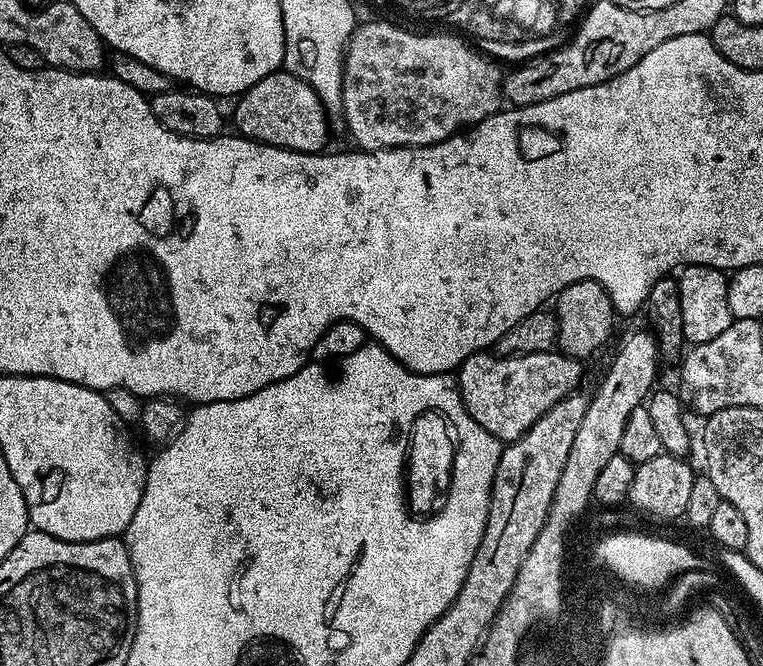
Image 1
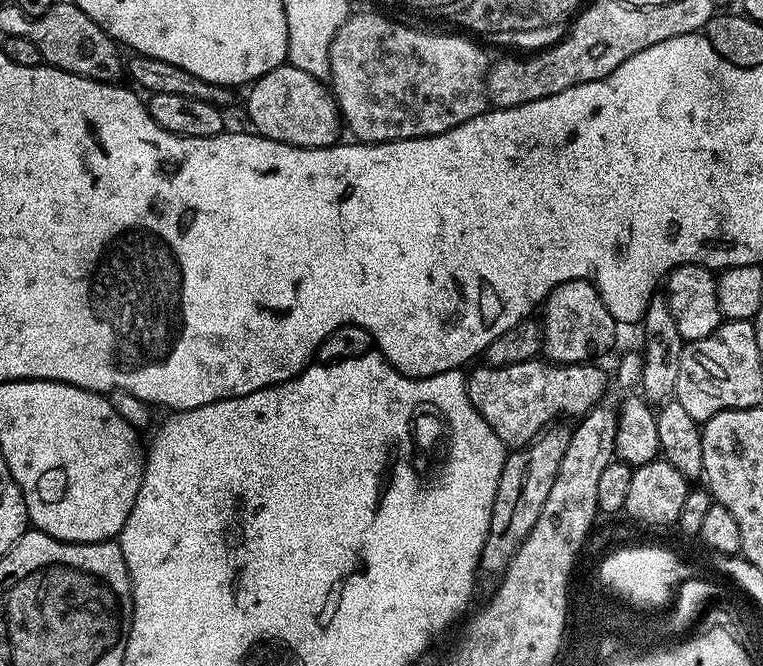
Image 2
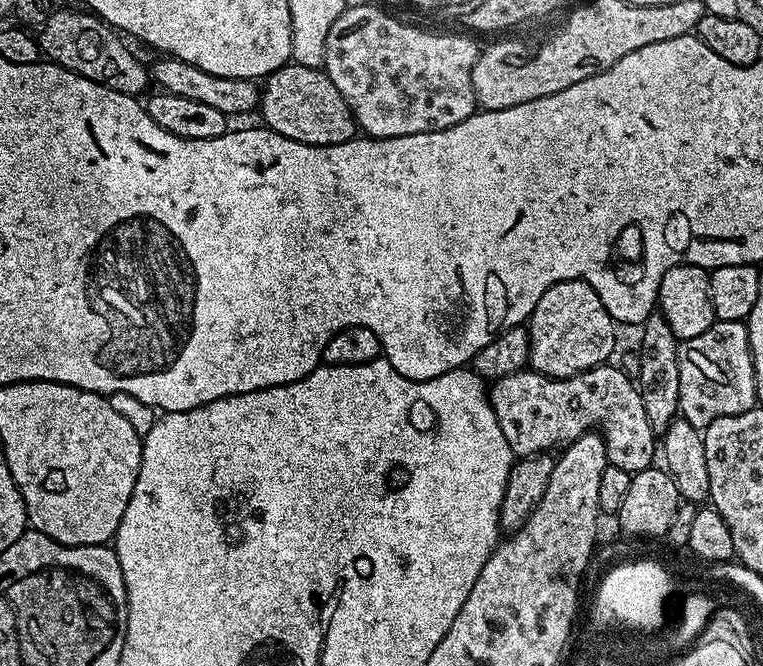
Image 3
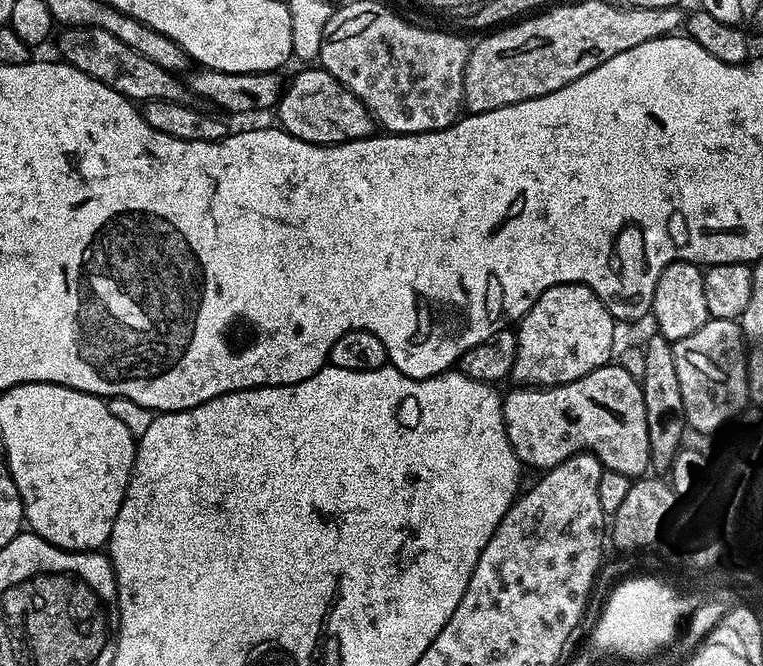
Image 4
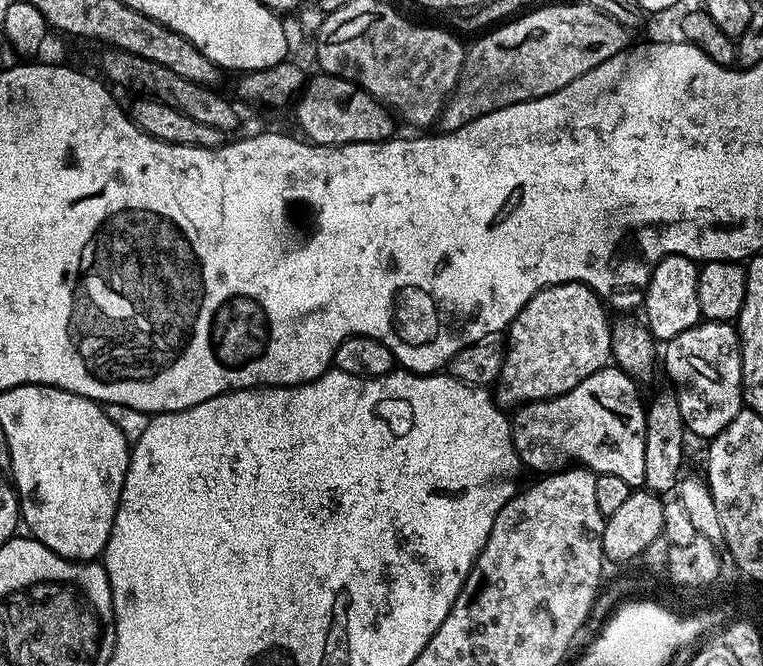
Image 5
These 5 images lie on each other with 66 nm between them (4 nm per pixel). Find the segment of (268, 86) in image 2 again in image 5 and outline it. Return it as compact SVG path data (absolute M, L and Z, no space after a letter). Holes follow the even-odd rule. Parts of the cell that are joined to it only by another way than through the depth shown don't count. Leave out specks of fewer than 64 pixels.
M319 74L305 83L303 92L295 101L296 124L303 135L314 144L357 144L358 142L379 142L393 139L392 116L385 105L381 104L366 90L354 82L343 80L341 76Z

